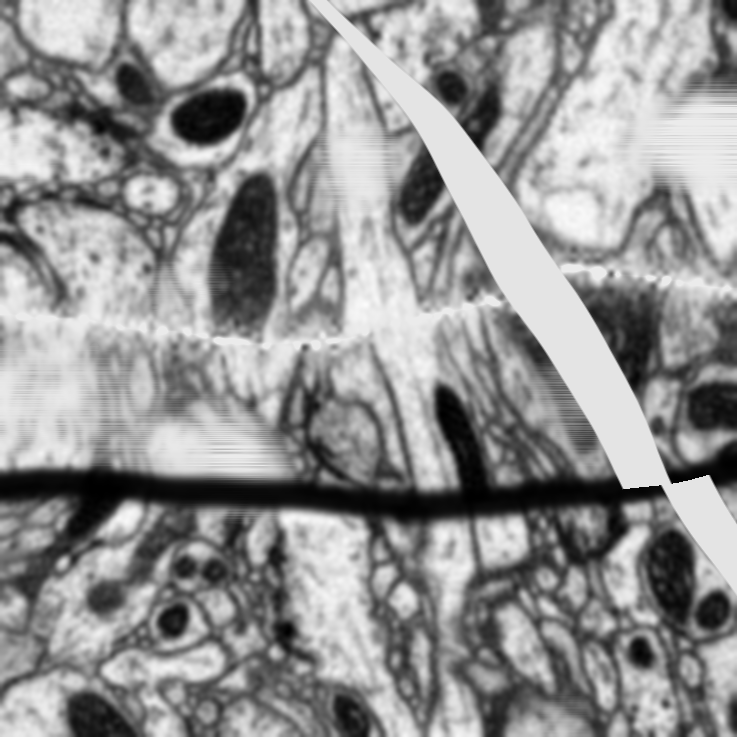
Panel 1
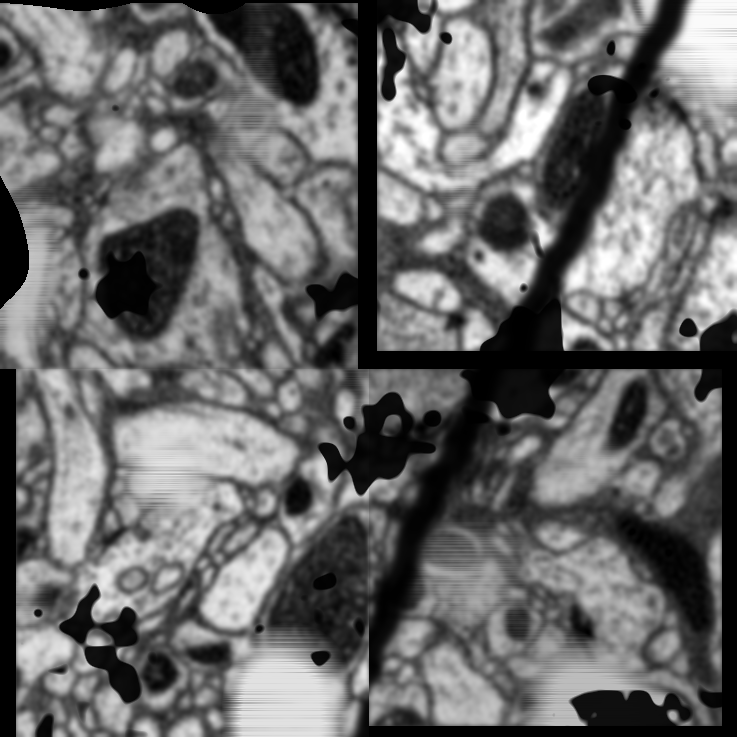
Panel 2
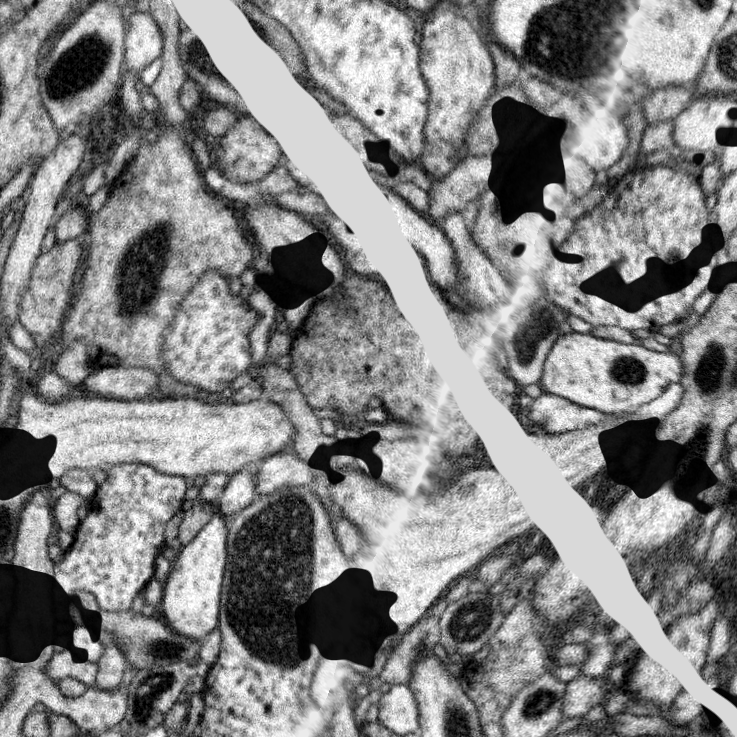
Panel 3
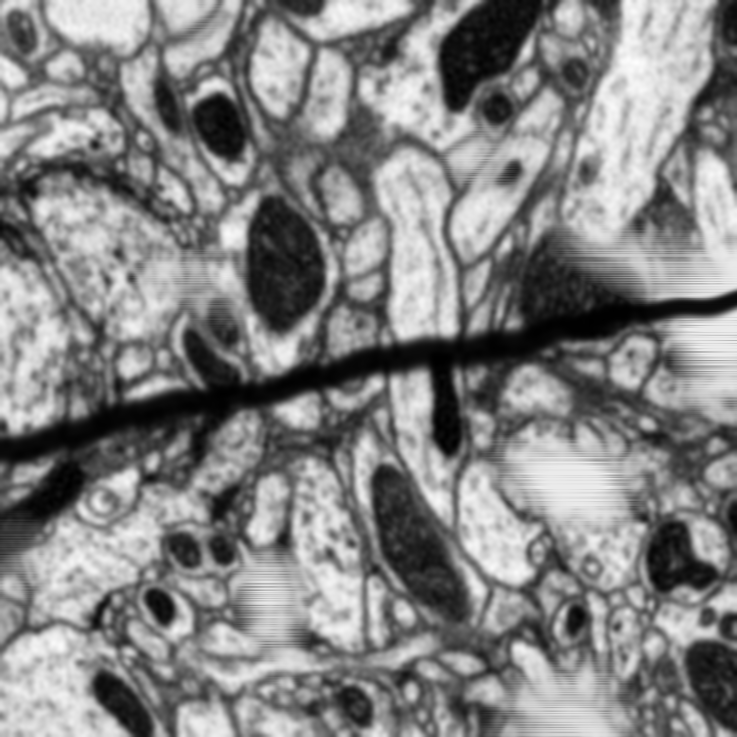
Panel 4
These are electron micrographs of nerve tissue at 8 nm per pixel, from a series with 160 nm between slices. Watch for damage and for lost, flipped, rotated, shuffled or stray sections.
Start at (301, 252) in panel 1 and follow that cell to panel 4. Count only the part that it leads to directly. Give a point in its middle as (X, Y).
(366, 249)

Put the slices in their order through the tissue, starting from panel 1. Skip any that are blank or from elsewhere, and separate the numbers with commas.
1, 4, 2, 3

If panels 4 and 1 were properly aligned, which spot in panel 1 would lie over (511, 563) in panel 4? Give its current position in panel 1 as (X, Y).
(522, 567)

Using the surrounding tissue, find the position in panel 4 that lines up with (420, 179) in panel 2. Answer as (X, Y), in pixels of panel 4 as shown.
(356, 212)

